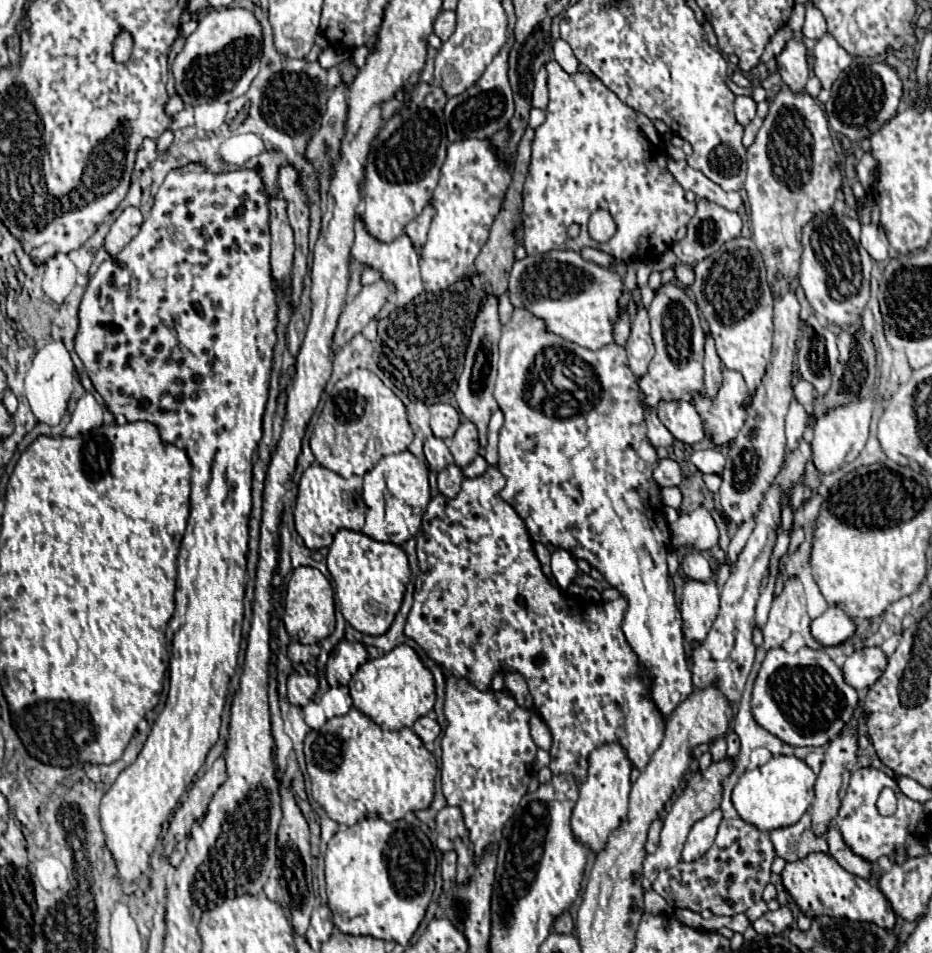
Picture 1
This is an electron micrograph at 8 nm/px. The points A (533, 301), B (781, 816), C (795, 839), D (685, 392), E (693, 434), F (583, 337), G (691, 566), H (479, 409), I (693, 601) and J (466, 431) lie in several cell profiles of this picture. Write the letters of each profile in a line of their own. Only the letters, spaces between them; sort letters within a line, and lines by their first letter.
A F
B
C
D
E
G
H
I
J

